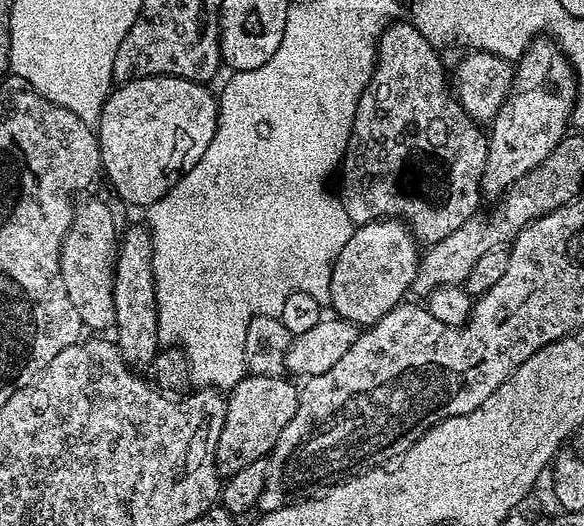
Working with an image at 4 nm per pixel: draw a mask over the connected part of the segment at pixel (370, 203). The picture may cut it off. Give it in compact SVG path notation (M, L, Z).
M395 21L384 27L382 35L379 36L375 68L371 74L369 85L363 90L359 98L359 104L355 110L355 120L351 126L351 136L347 142L347 152L343 154L341 164L343 180L339 183L337 194L339 200L343 202L345 213L349 213L352 223L358 225L372 223L374 219L397 219L400 223L406 223L410 227L411 234L420 244L430 245L441 241L441 237L449 237L449 233L453 233L453 229L461 229L461 225L465 225L465 221L471 219L480 210L481 194L479 187L485 168L488 136L480 124L476 123L474 119L470 119L463 112L463 106L459 104L452 88L449 86L449 71L448 68L447 71L443 68L443 63L439 60L440 52L437 48L428 42L420 31L416 30L412 22L399 22Z

